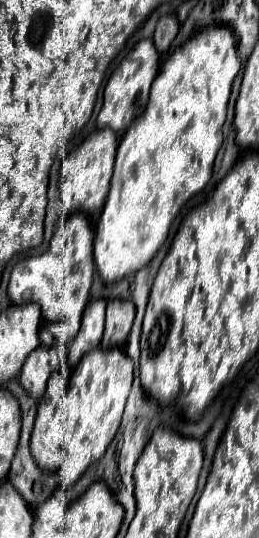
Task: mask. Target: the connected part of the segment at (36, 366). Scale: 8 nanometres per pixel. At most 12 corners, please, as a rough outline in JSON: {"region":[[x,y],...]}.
{"region":[[38,347],[28,355],[20,383],[30,397],[44,395],[62,365],[62,347]]}

